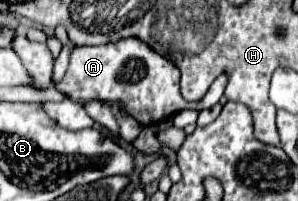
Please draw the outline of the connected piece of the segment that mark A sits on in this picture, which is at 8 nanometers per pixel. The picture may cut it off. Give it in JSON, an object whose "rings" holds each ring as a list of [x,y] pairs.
{"rings":[[[124,38],[104,46],[82,46],[74,48],[70,58],[70,68],[64,78],[56,82],[56,90],[66,94],[72,102],[88,104],[92,100],[98,102],[122,102],[126,112],[138,120],[142,126],[158,124],[162,118],[170,118],[180,110],[204,110],[214,104],[224,94],[228,78],[218,76],[208,88],[206,96],[198,102],[188,102],[180,94],[180,72],[168,60],[156,54],[150,46],[136,38]]]}

